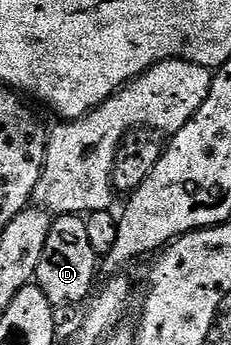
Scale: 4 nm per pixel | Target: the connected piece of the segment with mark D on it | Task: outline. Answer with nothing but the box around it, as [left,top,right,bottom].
[35,214,99,308]

